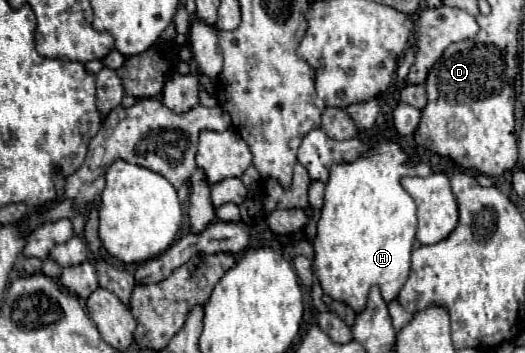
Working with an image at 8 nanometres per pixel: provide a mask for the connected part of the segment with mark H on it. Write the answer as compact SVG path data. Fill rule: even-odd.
M381 140L375 144L363 158L351 164L335 164L331 168L331 176L325 188L325 204L321 210L321 218L317 222L317 236L313 240L315 250L315 278L319 280L323 292L333 300L341 300L349 304L355 314L363 310L367 304L367 296L371 286L381 288L383 300L389 304L397 298L401 286L407 282L411 268L411 246L417 230L417 208L413 198L401 186L403 176L431 176L433 170L429 164L421 162L417 166L409 166L409 156L401 150L399 144Z

